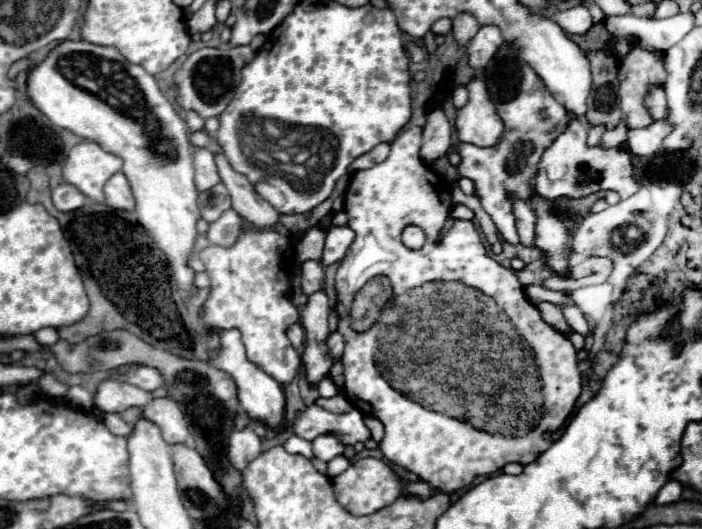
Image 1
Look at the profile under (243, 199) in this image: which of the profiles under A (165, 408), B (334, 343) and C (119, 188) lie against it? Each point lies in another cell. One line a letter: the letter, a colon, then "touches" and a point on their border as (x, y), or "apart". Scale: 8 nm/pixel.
A: apart
B: apart
C: apart

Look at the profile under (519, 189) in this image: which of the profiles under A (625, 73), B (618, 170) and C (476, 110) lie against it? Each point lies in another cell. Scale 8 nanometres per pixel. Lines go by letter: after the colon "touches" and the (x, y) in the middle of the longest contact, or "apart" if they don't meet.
A: apart
B: touches (545, 151)
C: touches (499, 137)

